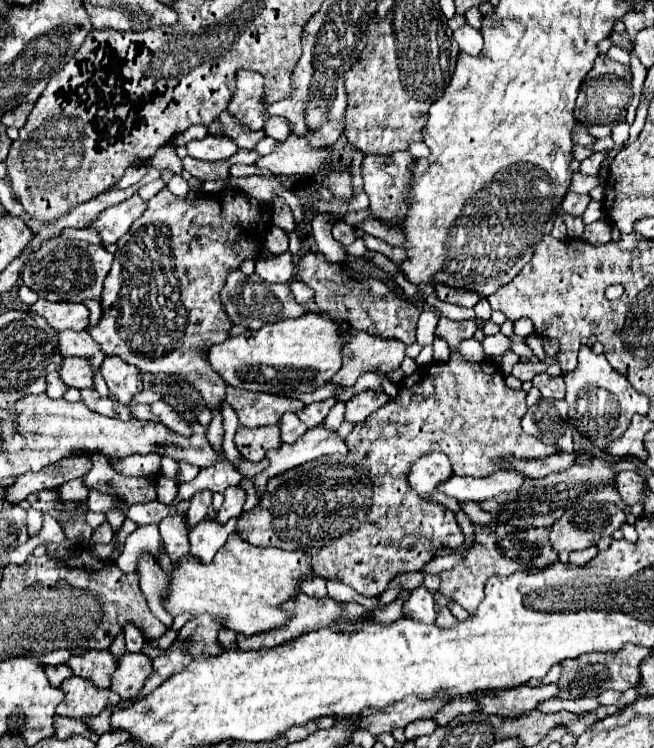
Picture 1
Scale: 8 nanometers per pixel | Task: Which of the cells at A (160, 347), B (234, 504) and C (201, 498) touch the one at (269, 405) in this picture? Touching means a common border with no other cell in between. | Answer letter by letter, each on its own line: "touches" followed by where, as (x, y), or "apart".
A: touches (225, 392)
B: apart
C: apart

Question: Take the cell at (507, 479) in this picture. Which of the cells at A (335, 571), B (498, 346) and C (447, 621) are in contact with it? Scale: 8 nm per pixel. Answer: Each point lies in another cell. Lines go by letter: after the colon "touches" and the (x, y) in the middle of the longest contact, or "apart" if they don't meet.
A: touches (480, 476)
B: apart
C: apart

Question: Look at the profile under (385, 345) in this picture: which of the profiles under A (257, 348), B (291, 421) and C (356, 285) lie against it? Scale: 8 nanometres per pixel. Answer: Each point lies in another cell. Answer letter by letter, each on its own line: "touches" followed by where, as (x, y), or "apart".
A: touches (339, 368)
B: apart
C: touches (380, 336)

